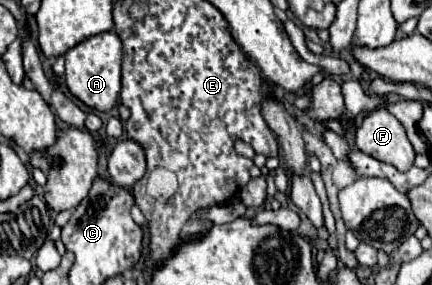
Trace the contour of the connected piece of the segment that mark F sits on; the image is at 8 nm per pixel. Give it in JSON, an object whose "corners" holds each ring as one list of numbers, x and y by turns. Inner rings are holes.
{"corners":[[383,107,371,111,361,127,357,127,355,145,363,153,393,165,399,171,409,171,415,161,415,149,407,139,405,127]]}

